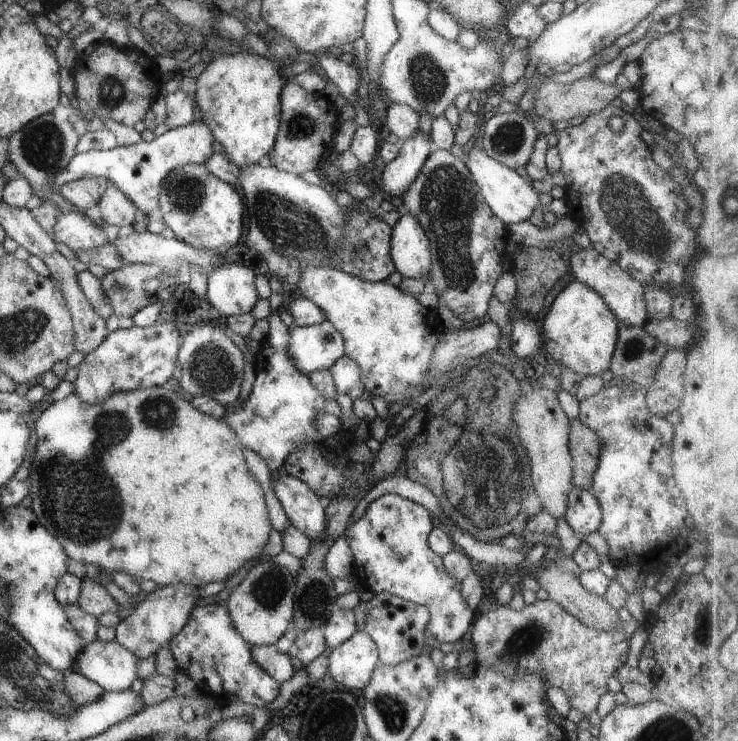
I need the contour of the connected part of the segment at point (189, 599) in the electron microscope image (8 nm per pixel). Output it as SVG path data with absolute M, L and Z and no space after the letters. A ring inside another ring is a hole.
M174 582L158 587L154 592L145 594L144 600L136 604L130 615L116 626L115 642L136 654L138 659L156 656L161 648L169 647L172 638L186 626L190 620L190 612L194 610L200 597L198 588L190 584Z

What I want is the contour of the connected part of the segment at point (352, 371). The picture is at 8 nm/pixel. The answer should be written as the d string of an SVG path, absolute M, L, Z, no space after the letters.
M342 356L333 366L330 366L329 372L338 394L348 395L352 401L367 396L361 380L360 366L354 360Z

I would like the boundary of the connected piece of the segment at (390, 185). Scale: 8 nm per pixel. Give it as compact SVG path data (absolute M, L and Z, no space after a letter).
M418 129L414 136L399 143L399 154L386 164L382 171L381 185L387 198L400 204L404 190L420 174L426 158L434 151L431 138Z

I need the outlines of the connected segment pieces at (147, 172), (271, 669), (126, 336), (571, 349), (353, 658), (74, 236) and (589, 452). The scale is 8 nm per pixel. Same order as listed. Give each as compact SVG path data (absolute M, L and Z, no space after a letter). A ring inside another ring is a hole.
M201 120L190 122L180 128L170 129L162 136L155 137L151 142L141 141L131 146L118 146L109 150L92 150L77 153L64 170L54 174L52 190L59 190L60 186L84 178L84 176L96 176L106 178L110 184L122 190L134 206L140 209L146 216L150 216L160 208L160 194L162 194L162 182L164 178L180 166L186 164L204 164L214 153L212 147L215 144L214 136Z
M275 645L251 646L252 658L279 685L290 680L294 674L294 664L286 654L278 652Z
M161 321L145 328L133 325L128 329L110 331L102 344L80 362L78 378L73 383L74 393L88 404L102 404L117 391L172 385L182 338L174 321Z
M570 282L564 290L556 296L552 307L548 310L544 322L542 322L541 340L542 348L556 360L560 368L570 368L576 374L582 376L601 376L611 366L614 352L618 344L618 320L606 306L606 302L597 291L582 284L582 282Z
M357 631L346 642L332 649L328 672L348 690L364 690L379 665L376 644L368 634Z
M82 211L63 214L54 224L51 235L54 242L64 244L70 250L94 249L108 243L105 225L94 222Z
M579 419L571 420L569 450L574 462L573 486L591 491L594 474L599 464L600 440Z

